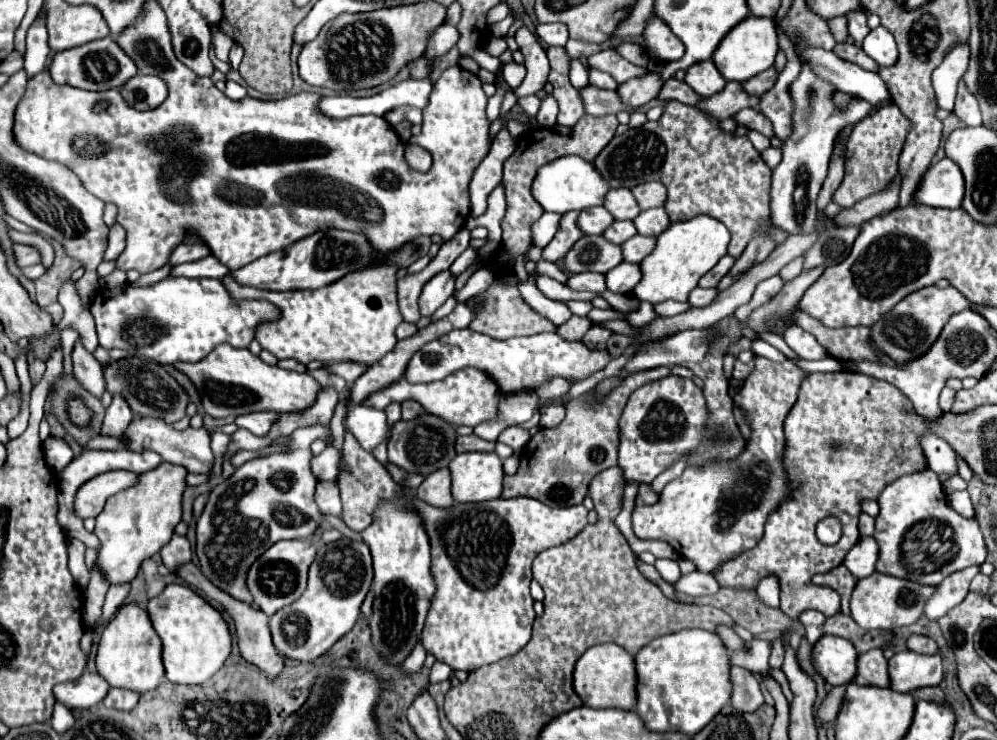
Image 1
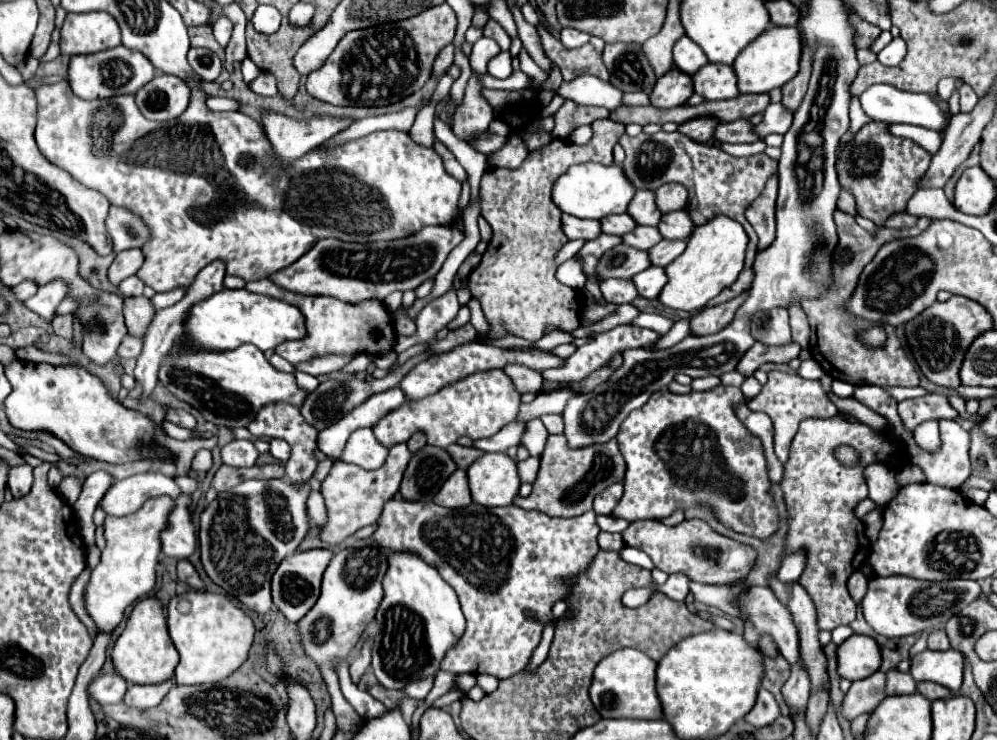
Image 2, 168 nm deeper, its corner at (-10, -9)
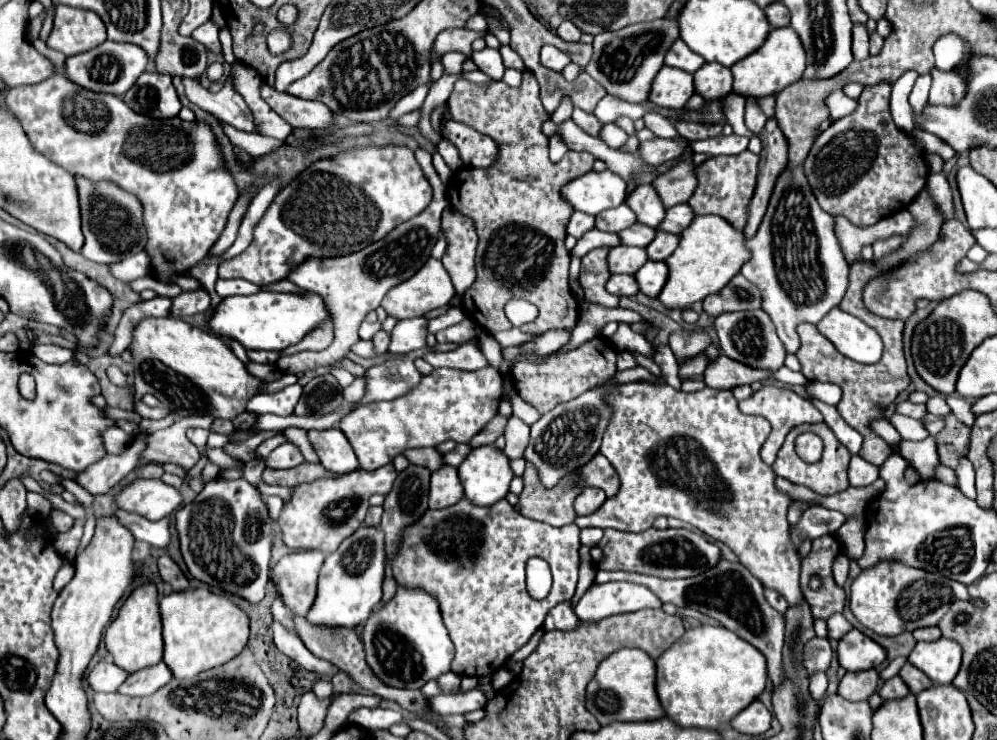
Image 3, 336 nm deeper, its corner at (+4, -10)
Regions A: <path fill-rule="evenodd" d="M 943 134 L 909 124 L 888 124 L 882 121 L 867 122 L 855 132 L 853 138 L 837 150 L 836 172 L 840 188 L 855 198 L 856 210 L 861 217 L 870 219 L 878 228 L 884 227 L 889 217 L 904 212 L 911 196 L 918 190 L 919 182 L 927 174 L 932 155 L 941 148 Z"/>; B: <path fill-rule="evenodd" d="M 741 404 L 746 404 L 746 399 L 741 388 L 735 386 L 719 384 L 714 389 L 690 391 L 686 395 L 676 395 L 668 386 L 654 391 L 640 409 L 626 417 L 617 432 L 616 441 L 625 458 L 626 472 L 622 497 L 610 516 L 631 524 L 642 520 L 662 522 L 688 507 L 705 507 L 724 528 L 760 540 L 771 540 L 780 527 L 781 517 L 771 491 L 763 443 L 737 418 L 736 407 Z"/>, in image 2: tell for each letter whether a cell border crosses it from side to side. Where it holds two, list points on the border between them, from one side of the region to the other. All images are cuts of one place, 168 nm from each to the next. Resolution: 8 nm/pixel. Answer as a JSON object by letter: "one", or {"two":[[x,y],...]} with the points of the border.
{"A":{"two":[[889,124],[888,130],[893,135],[910,138],[931,155]]},"B":"one"}

